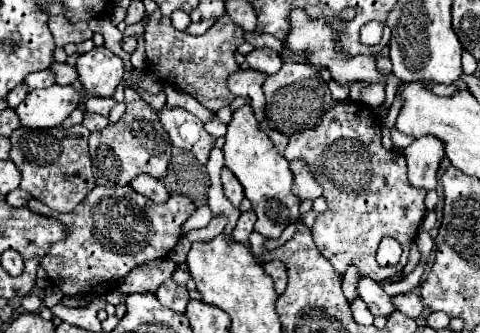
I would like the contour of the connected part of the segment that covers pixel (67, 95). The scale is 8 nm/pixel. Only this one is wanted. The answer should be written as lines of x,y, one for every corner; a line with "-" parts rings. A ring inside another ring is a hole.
54,83
48,89
30,91
24,105
16,107
20,123
30,129
60,127
62,121
78,107
78,93
70,85

